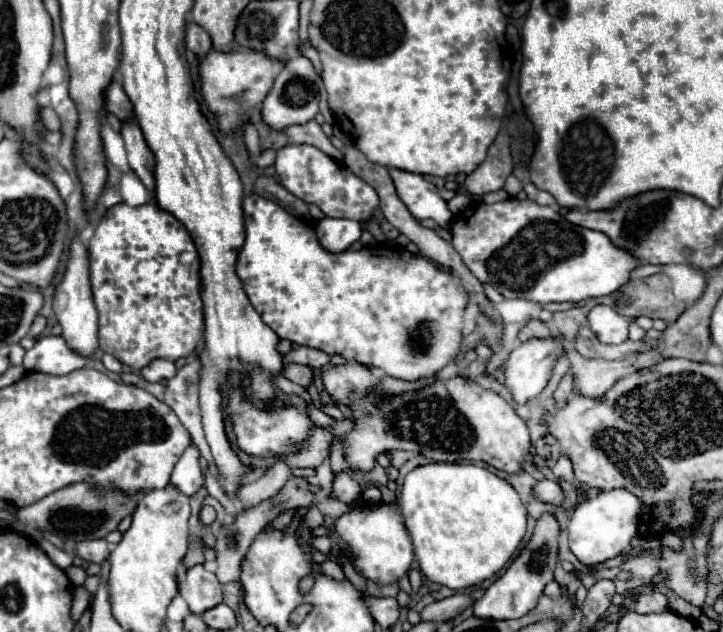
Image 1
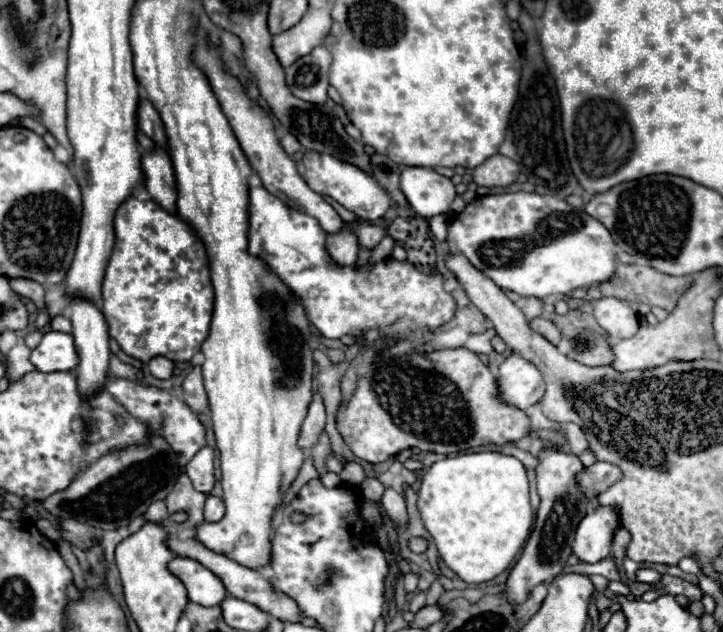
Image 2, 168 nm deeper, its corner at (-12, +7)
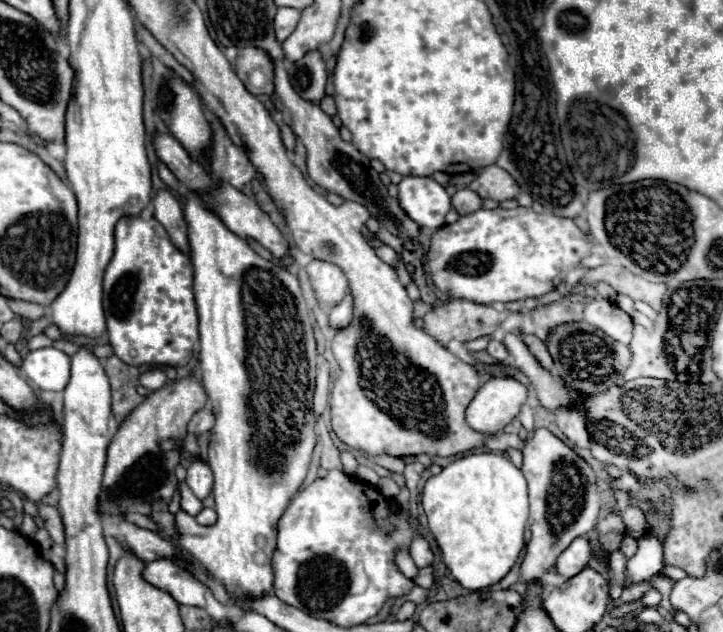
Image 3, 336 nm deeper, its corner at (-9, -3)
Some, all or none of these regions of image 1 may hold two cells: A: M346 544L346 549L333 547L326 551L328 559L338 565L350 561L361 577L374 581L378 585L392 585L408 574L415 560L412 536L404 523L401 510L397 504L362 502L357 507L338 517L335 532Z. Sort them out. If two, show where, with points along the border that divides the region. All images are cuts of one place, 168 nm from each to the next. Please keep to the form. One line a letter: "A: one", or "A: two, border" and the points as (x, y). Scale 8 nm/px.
A: one

